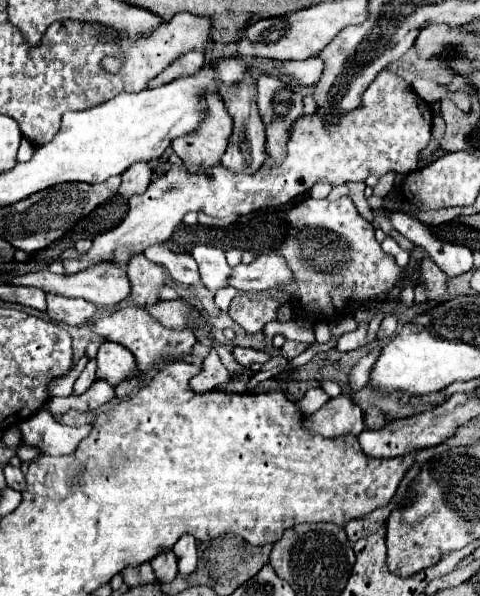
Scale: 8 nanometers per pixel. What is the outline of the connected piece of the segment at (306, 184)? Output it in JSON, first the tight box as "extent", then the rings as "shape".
{"extent":[63,69,431,275],"shape":[[[383,69],[353,113],[341,113],[341,109],[317,109],[313,115],[301,115],[299,121],[293,123],[293,133],[289,133],[287,155],[281,165],[271,165],[267,151],[261,169],[247,175],[233,173],[221,163],[205,173],[189,173],[185,167],[171,165],[167,173],[149,183],[145,193],[129,199],[127,217],[115,229],[97,235],[93,247],[83,259],[65,259],[63,267],[67,275],[73,275],[89,265],[111,261],[113,251],[121,245],[133,251],[145,251],[155,243],[167,241],[189,211],[205,213],[209,217],[247,215],[251,211],[285,205],[307,193],[321,179],[337,187],[349,181],[365,181],[369,175],[383,177],[389,171],[413,173],[419,167],[417,153],[425,149],[431,139],[431,119],[429,105],[419,99],[411,85]]]}

